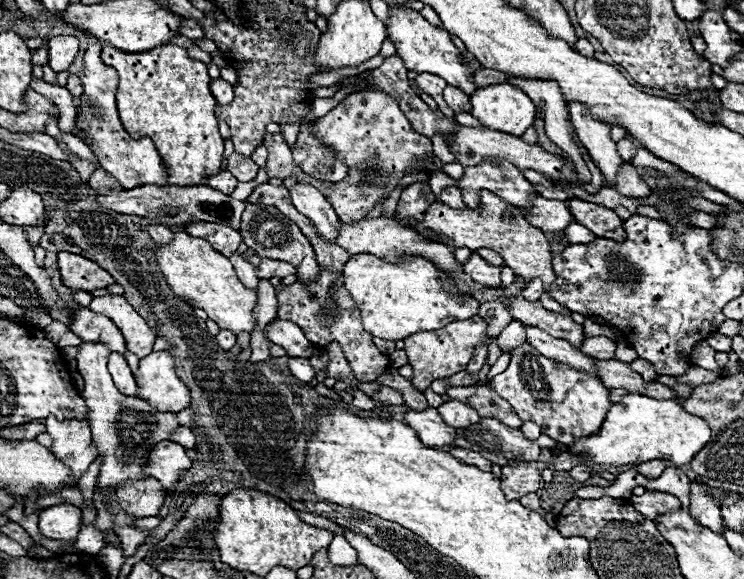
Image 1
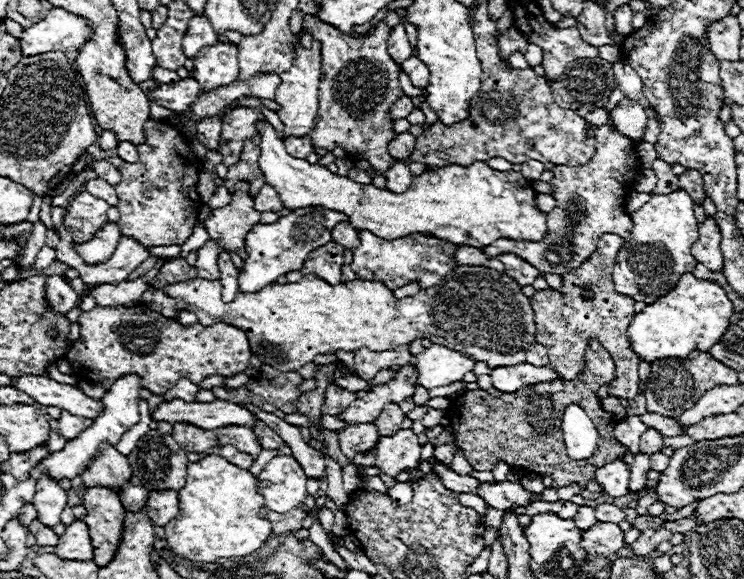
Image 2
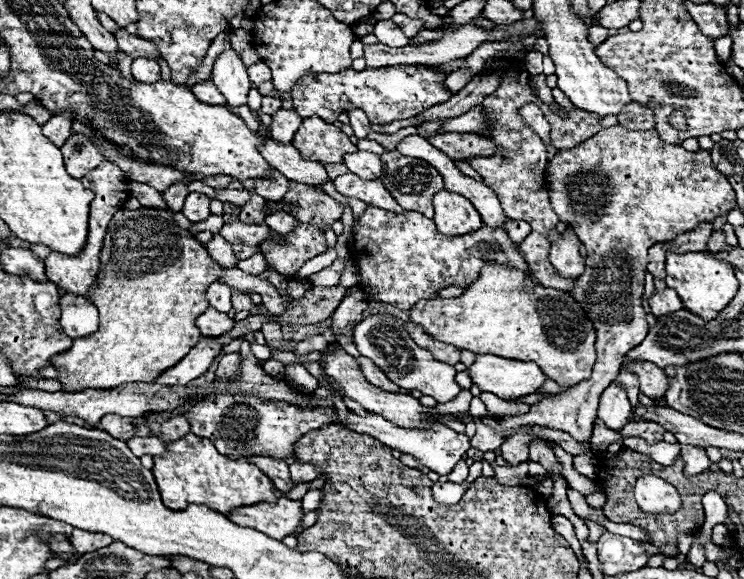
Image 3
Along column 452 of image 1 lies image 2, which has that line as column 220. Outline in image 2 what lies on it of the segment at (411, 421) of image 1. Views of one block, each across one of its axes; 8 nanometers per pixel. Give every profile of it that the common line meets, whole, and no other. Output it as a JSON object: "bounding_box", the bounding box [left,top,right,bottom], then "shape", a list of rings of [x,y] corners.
{"bounding_box":[216,426,262,460],"shape":[[[224,426],[224,428],[218,428],[216,434],[220,434],[220,444],[236,446],[236,450],[244,450],[246,454],[250,454],[252,460],[256,460],[258,454],[262,452],[262,446],[258,444],[256,434],[246,426]]]}

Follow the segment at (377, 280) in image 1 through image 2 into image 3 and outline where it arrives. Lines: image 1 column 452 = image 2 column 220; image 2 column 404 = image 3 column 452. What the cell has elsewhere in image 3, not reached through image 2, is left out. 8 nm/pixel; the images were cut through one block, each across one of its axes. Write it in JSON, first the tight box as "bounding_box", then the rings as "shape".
{"bounding_box":[410,266,596,386],"shape":[[[484,266],[476,282],[458,298],[420,300],[410,320],[420,324],[434,340],[466,348],[474,354],[500,354],[536,362],[560,386],[576,386],[590,378],[596,362],[596,330],[582,306],[556,288],[546,288],[512,266]]]}

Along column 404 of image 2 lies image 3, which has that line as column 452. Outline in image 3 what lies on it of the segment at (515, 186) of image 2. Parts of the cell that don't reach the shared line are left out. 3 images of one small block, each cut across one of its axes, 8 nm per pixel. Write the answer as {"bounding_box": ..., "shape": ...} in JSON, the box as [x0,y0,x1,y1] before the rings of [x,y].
{"bounding_box":[434,190,482,236],"shape":[[[448,190],[434,194],[434,222],[442,234],[462,236],[482,228],[482,218],[464,196]]]}

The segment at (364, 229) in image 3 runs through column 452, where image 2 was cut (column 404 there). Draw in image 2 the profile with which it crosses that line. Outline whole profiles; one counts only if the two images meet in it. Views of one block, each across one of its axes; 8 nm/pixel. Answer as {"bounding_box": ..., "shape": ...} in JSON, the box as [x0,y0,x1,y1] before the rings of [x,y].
{"bounding_box":[352,230,456,290],"shape":[[[360,230],[360,246],[354,252],[352,260],[352,270],[358,278],[362,280],[380,280],[386,284],[390,290],[402,288],[408,282],[420,282],[422,290],[436,286],[444,274],[450,274],[456,268],[456,262],[452,254],[456,252],[456,246],[450,242],[440,242],[438,238],[432,236],[422,236],[422,234],[410,234],[404,238],[396,240],[384,240],[374,236],[368,230]]]}

